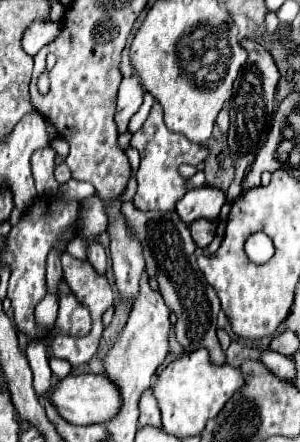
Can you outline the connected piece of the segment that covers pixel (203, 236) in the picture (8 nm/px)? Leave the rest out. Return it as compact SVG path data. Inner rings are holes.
M196 219L196 221L190 225L190 231L192 231L194 243L196 243L200 249L204 249L204 247L214 239L216 223L214 223L214 221L208 221L208 219Z

